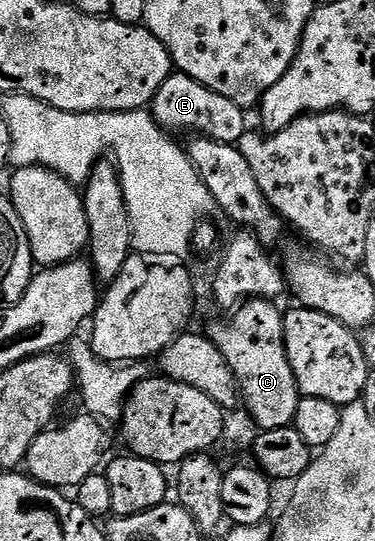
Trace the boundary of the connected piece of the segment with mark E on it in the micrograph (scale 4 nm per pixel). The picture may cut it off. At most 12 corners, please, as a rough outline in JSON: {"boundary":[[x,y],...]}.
{"boundary":[[174,72],[151,103],[166,131],[240,143],[246,111]]}

